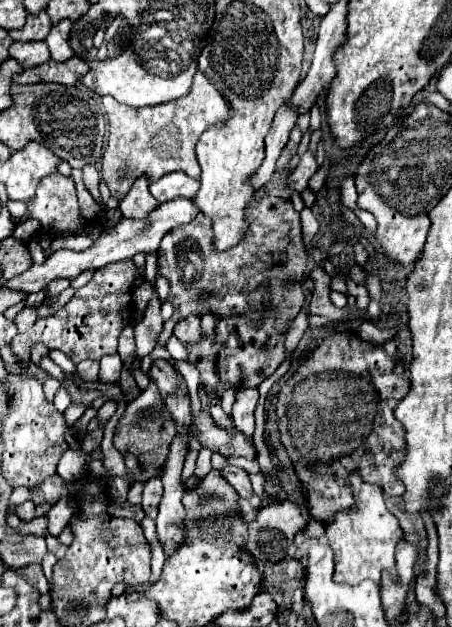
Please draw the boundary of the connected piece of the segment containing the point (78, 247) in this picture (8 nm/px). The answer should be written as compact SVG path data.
M65 235L65 237L55 237L49 245L49 249L45 251L45 257L49 257L51 253L55 253L57 249L75 249L75 251L83 251L87 247L91 247L93 239L87 239L85 235Z

